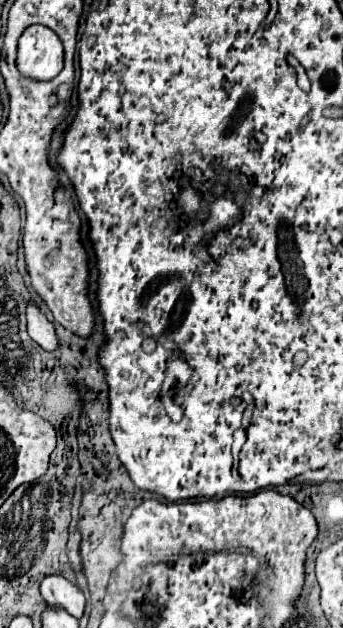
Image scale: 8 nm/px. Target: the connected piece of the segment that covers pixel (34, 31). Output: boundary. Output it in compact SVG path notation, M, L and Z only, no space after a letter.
M34 24L18 40L16 68L32 80L52 80L62 70L62 44L54 30Z

